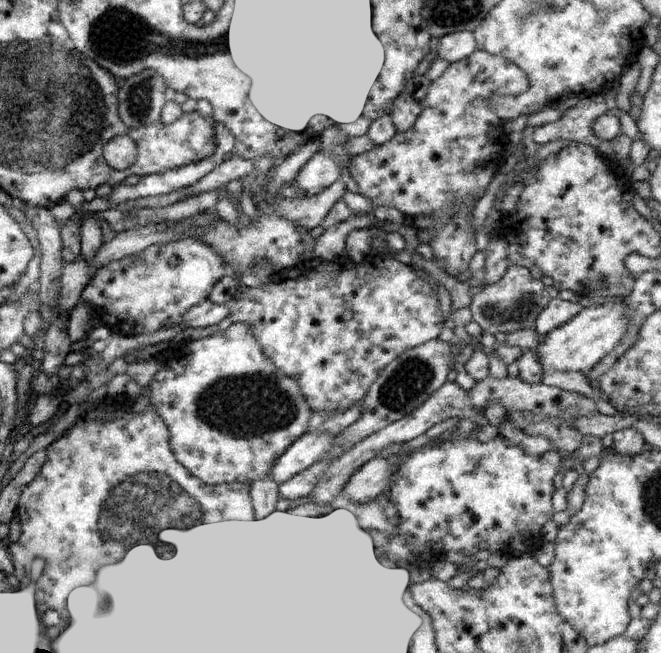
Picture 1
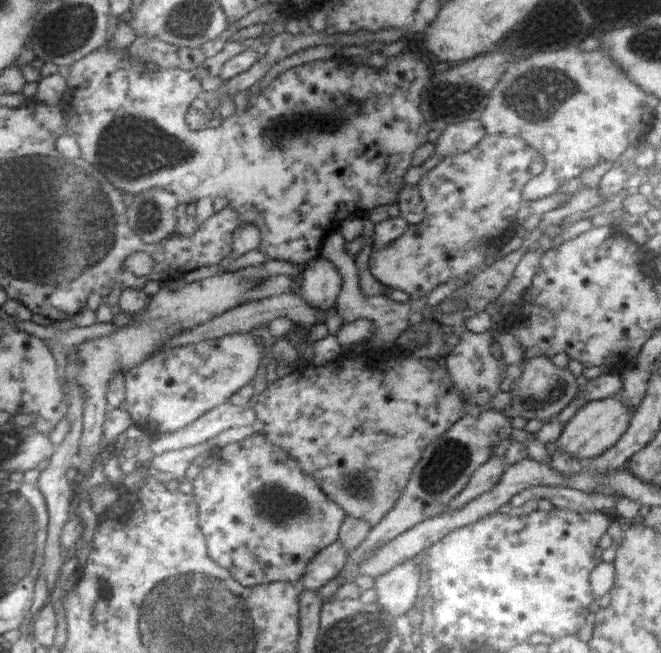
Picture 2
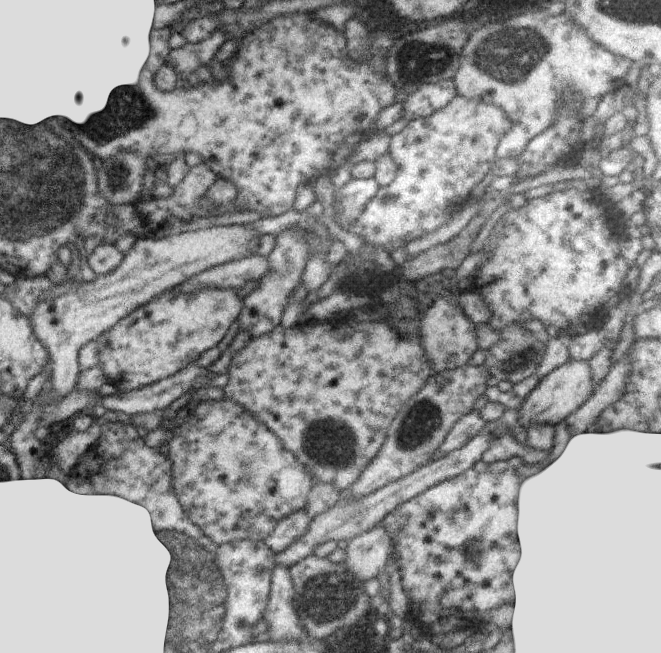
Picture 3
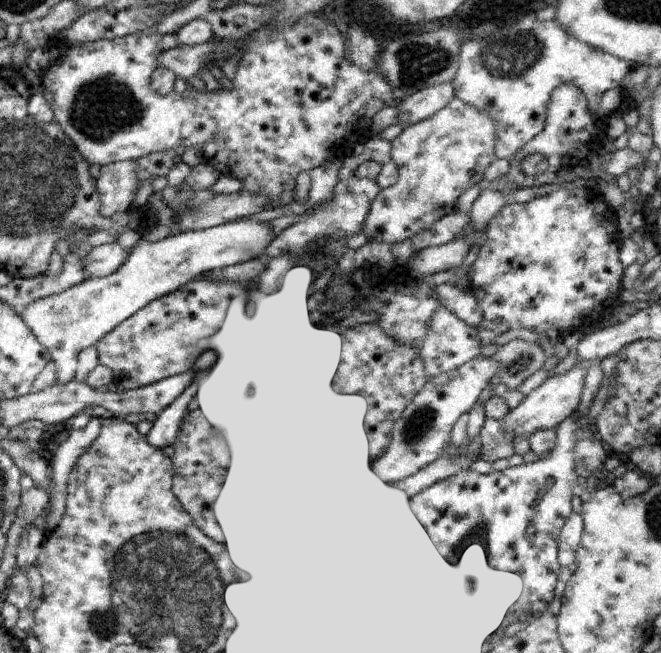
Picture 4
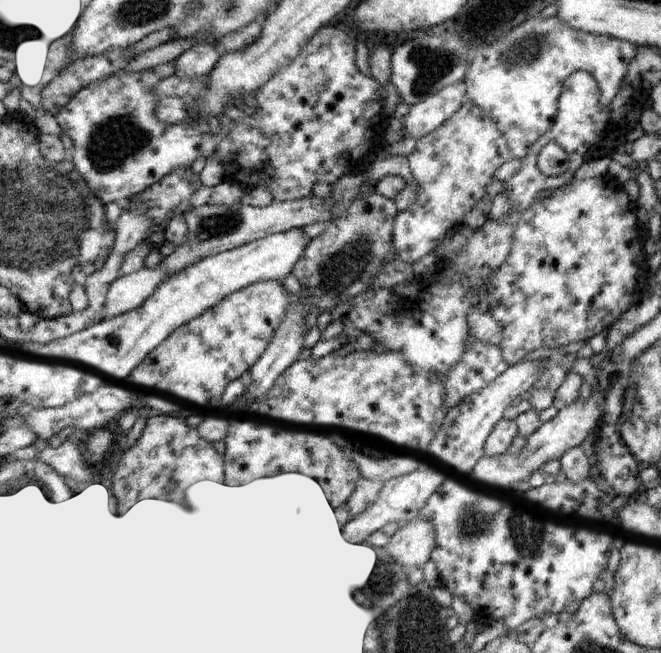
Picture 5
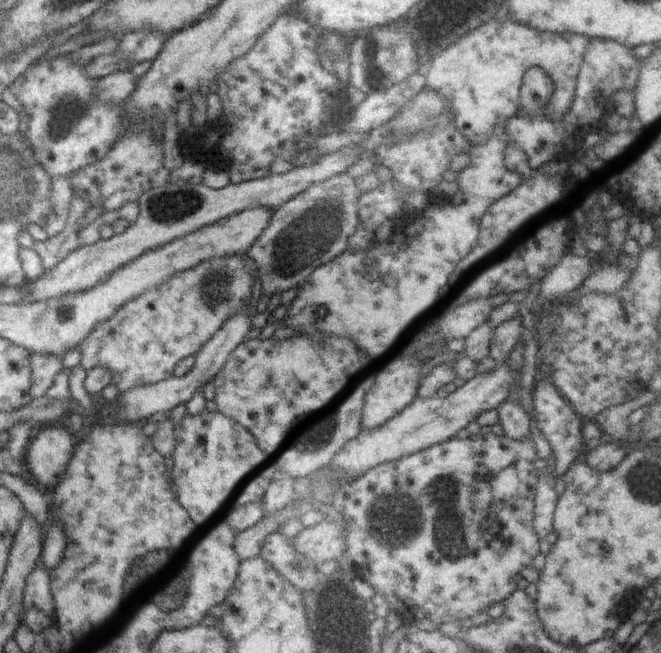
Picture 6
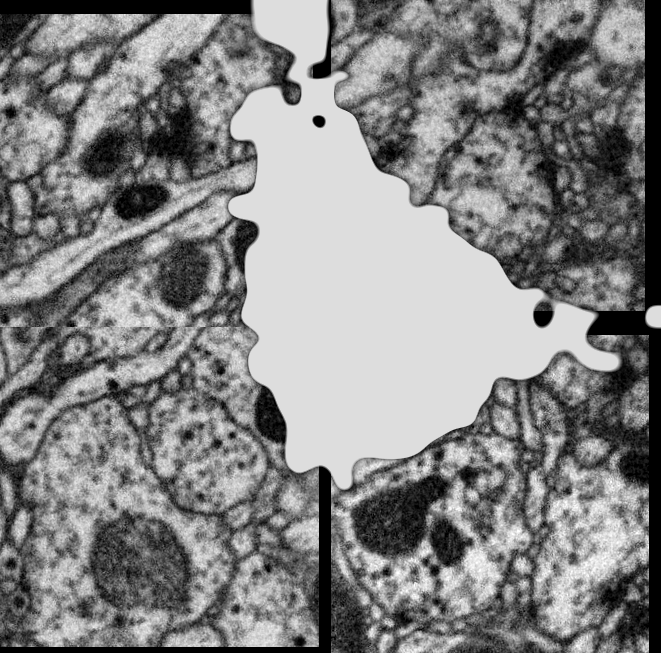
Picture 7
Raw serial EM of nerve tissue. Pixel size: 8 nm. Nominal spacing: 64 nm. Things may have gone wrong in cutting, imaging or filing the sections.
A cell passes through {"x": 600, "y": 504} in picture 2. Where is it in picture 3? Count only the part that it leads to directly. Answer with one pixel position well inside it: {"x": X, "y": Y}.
{"x": 504, "y": 446}

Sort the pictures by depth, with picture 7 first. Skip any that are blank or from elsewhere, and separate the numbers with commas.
7, 6, 5, 4, 3, 2, 1

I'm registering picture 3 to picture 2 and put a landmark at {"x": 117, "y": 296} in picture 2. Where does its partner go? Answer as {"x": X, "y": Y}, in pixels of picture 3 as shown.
{"x": 89, "y": 254}

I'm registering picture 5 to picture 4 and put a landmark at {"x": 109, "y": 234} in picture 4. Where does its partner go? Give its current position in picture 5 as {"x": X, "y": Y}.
{"x": 132, "y": 264}

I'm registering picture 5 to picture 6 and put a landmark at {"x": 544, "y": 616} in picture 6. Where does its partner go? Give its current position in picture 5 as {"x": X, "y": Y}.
{"x": 617, "y": 621}

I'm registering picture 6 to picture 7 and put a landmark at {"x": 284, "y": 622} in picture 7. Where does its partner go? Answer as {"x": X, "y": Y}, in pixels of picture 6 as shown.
{"x": 283, "y": 632}

